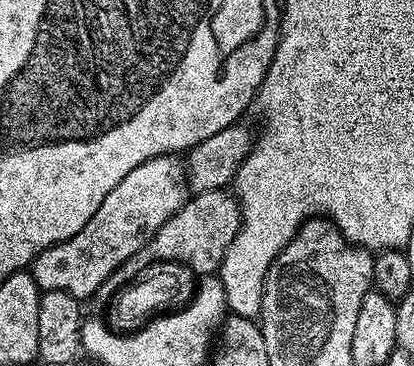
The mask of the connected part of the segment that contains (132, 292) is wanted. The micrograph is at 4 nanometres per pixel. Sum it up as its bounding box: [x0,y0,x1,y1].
[103,261,197,332]

